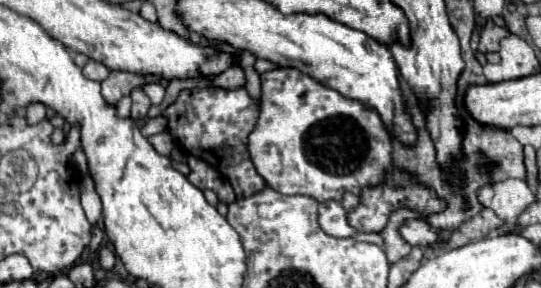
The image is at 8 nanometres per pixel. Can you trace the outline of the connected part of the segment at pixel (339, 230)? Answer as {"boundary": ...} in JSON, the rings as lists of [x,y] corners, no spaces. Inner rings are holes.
{"boundary":[[[338,201],[320,203],[318,223],[320,223],[322,231],[328,233],[328,235],[332,235],[332,237],[352,237],[352,239],[358,239],[358,241],[376,243],[380,247],[384,245],[384,241],[382,241],[382,237],[378,233],[360,233],[360,231],[356,231],[348,223],[348,211]]]}

